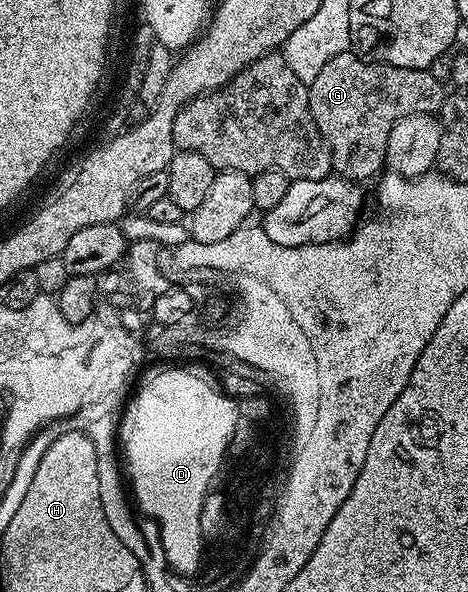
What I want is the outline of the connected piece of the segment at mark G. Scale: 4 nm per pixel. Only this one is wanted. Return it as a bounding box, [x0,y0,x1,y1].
[307,50,447,182]

